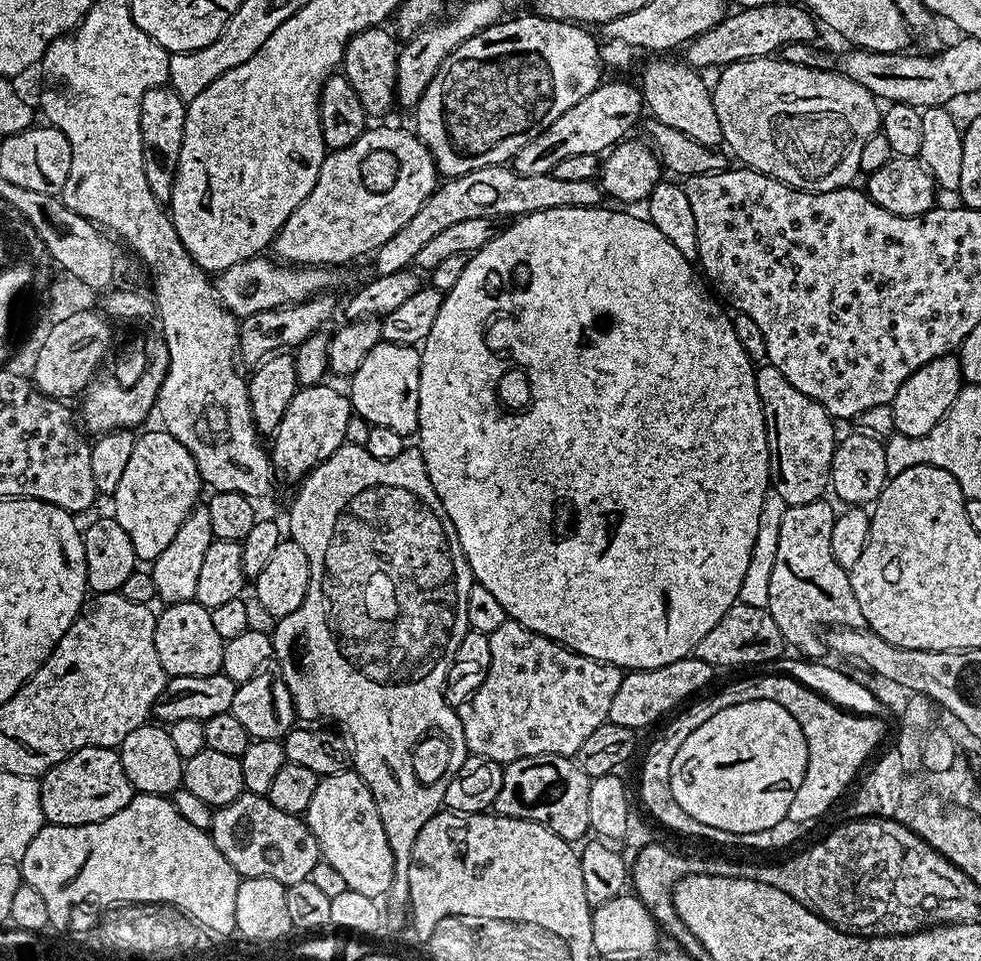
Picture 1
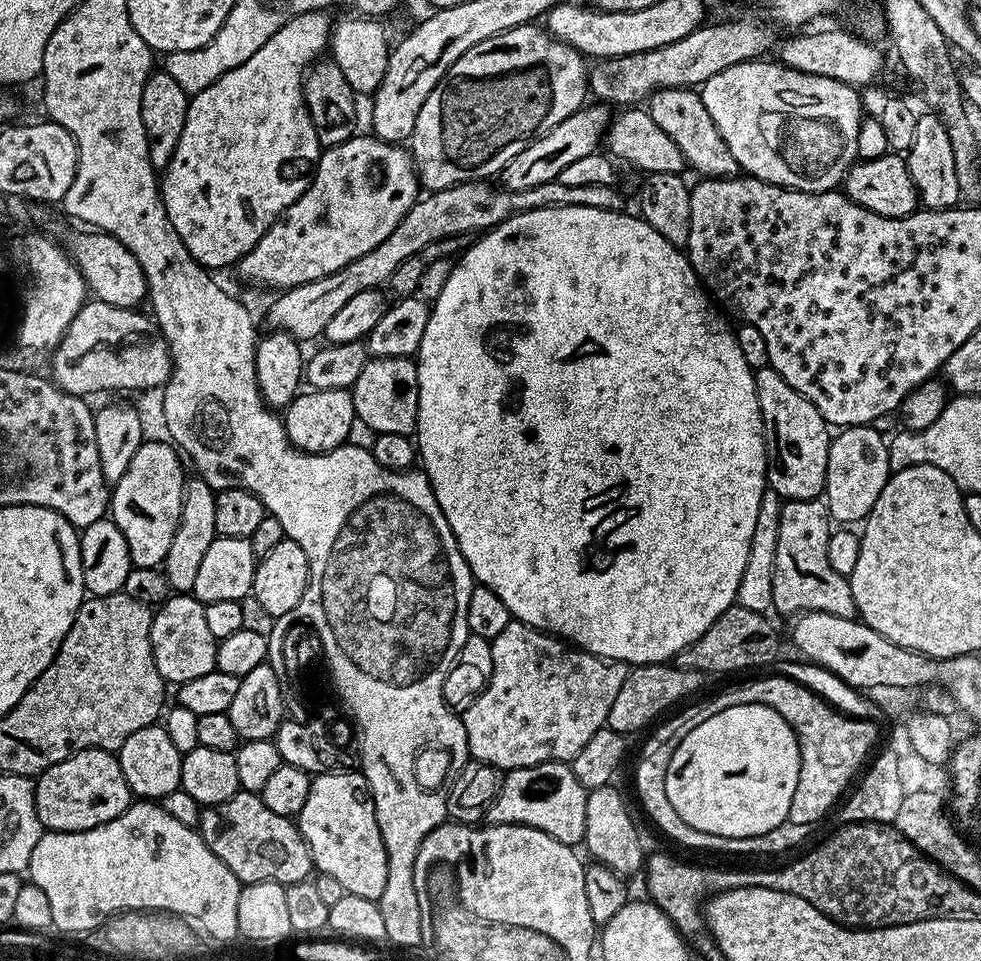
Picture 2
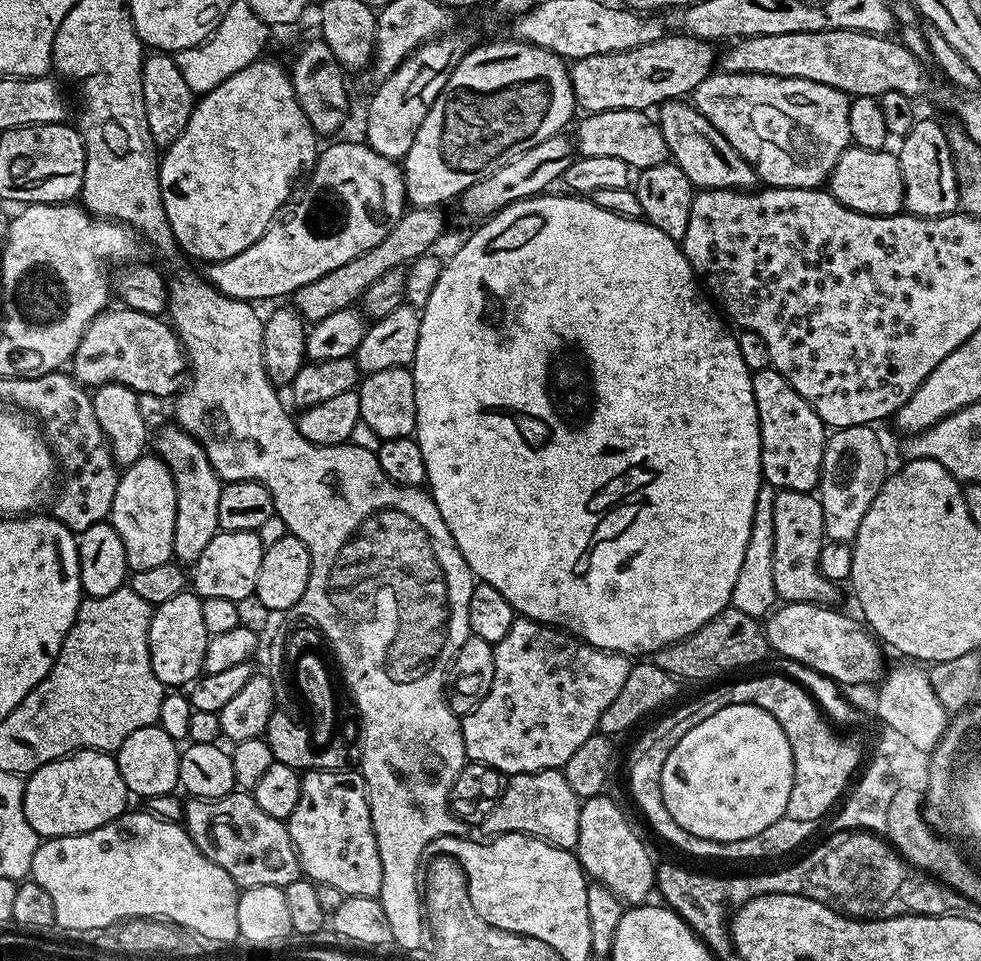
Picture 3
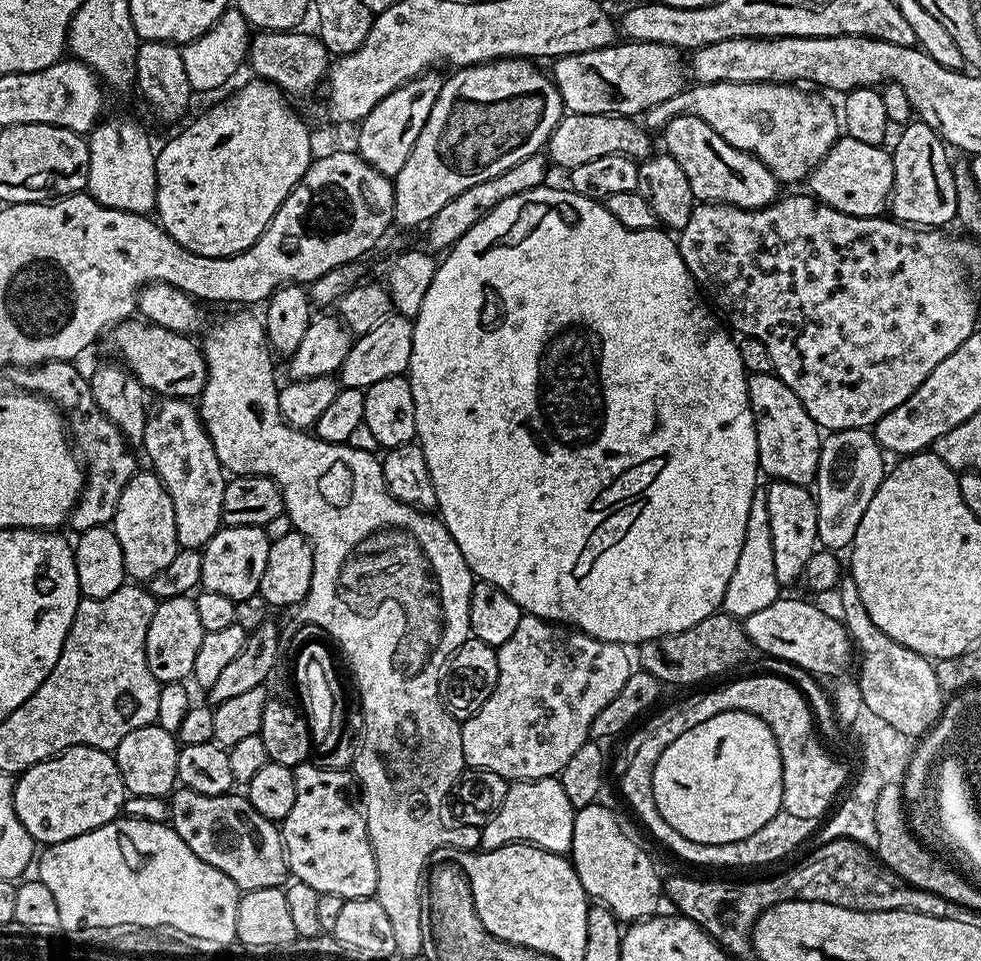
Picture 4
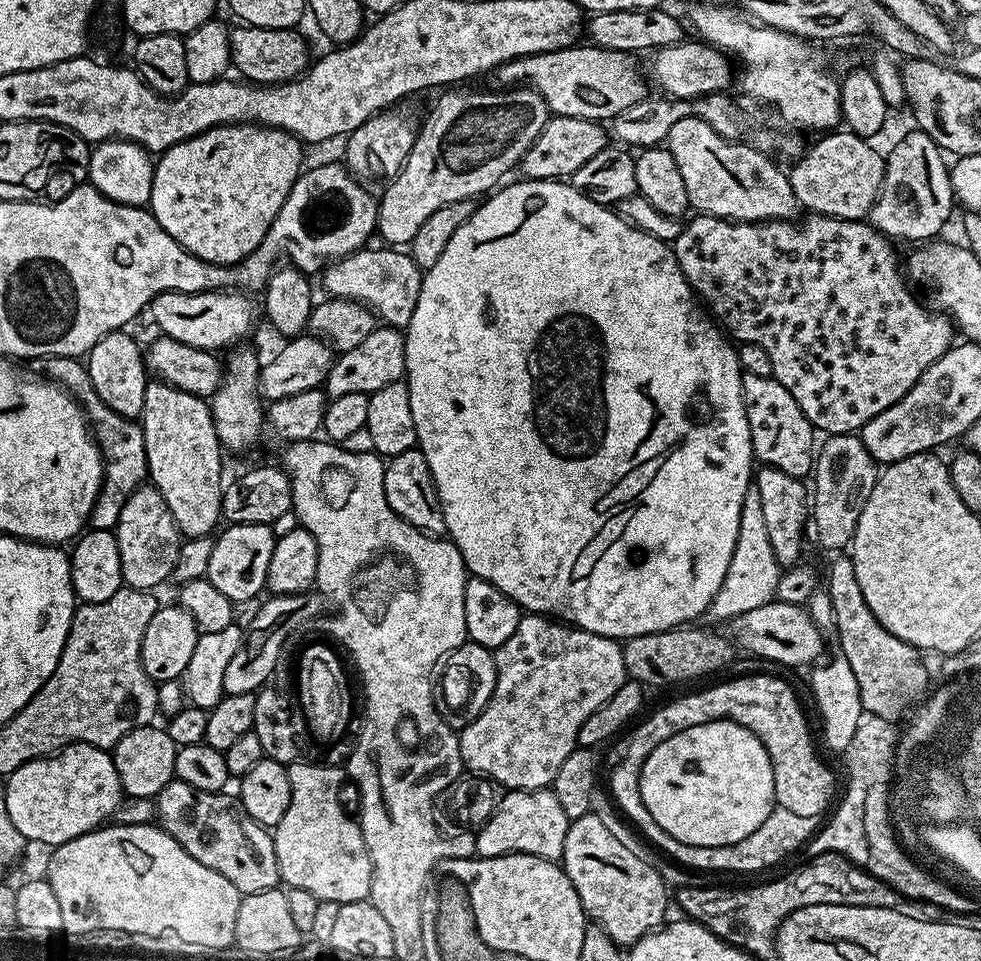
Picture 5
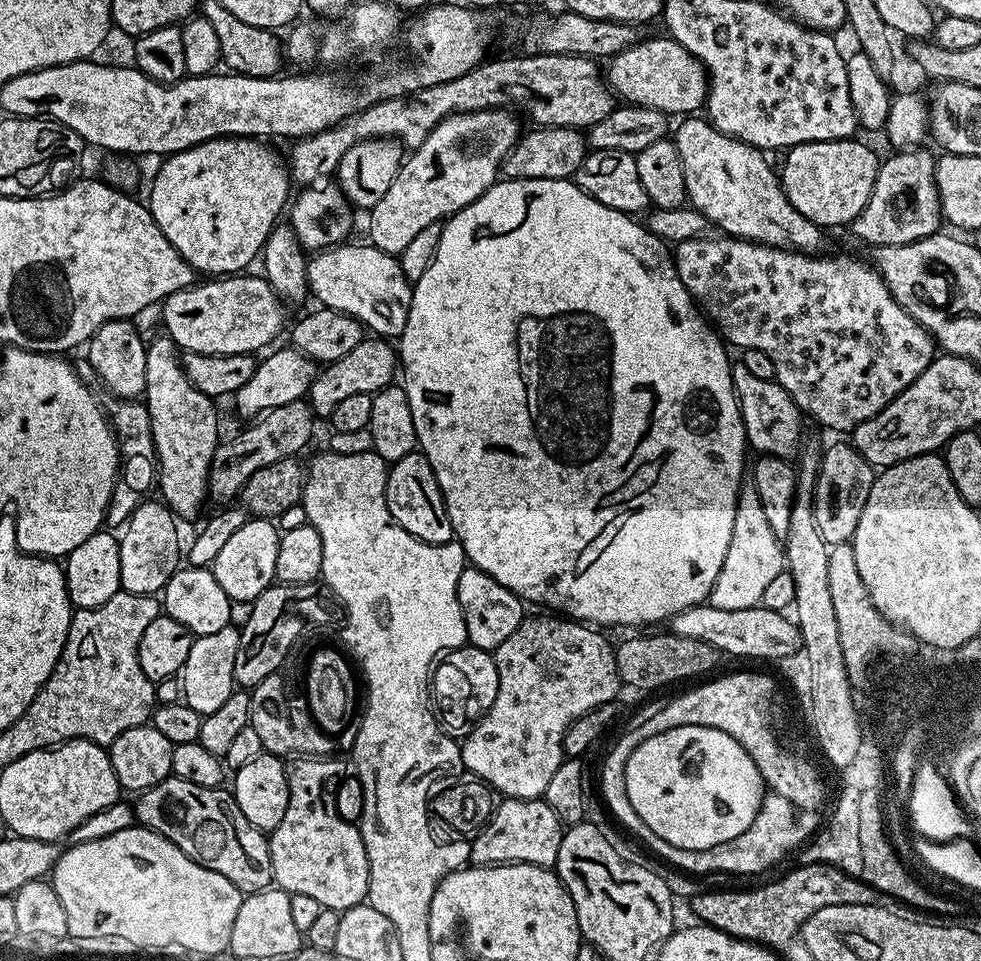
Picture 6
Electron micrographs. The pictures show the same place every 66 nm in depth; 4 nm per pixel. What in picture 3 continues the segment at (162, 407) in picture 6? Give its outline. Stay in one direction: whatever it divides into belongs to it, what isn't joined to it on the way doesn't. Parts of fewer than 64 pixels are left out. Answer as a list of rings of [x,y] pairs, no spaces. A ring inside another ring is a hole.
[[[169,422],[165,428],[155,429],[154,452],[166,462],[176,483],[176,517],[174,518],[174,546],[172,555],[185,566],[195,564],[196,559],[206,550],[210,538],[220,531],[218,526],[218,494],[222,487],[220,475],[210,466],[206,450],[185,428]]]

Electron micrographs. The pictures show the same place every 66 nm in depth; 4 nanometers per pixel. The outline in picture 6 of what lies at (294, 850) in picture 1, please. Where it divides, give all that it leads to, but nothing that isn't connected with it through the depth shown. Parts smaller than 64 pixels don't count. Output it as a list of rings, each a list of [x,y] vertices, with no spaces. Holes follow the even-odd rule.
[[[170,775],[152,788],[139,793],[135,797],[134,807],[136,819],[143,827],[157,832],[159,836],[178,846],[182,854],[186,854],[191,860],[197,860],[202,866],[222,874],[222,878],[230,878],[230,882],[234,882],[234,886],[242,894],[260,892],[264,888],[273,887],[272,863],[268,849],[269,837],[254,826],[250,826],[246,814],[238,810],[238,802],[231,796],[227,787],[194,786],[194,782],[186,782],[182,778]]]

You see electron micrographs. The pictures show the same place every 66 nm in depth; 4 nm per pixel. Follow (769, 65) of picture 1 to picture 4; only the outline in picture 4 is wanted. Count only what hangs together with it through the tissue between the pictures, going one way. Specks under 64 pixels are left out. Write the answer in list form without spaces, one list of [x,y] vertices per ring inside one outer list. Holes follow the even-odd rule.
[[[693,83],[685,87],[683,92],[674,94],[674,98],[666,98],[666,102],[650,106],[650,110],[642,114],[642,124],[648,130],[663,130],[671,120],[679,116],[702,118],[702,122],[706,122],[706,126],[710,126],[719,136],[726,138],[730,146],[734,146],[739,152],[751,152],[759,158],[775,174],[777,181],[784,183],[785,180],[786,183],[792,184],[795,180],[803,181],[809,176],[842,135],[842,124],[838,119],[837,109],[835,112],[830,101],[823,100],[812,92],[815,91],[792,84]]]

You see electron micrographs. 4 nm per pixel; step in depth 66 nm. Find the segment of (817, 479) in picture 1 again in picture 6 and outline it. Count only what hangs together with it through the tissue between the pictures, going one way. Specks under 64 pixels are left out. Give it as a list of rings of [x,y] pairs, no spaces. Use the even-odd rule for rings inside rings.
[[[742,362],[733,363],[732,381],[736,391],[736,401],[740,407],[740,417],[744,423],[744,438],[753,453],[762,456],[777,456],[783,460],[795,457],[801,451],[800,435],[804,432],[805,421],[800,407],[790,398],[790,394],[775,380],[754,378]]]

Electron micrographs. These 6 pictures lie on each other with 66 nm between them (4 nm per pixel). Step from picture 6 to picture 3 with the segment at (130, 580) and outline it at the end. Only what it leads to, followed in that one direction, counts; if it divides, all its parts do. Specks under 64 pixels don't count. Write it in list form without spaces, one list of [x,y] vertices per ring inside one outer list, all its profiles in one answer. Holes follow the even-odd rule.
[[[146,454],[121,471],[110,523],[118,538],[122,538],[126,562],[132,572],[150,570],[173,559],[175,517],[176,483],[164,460],[155,454]]]

